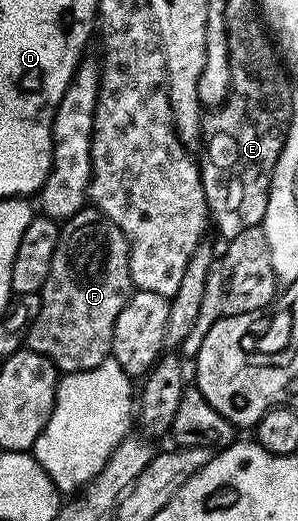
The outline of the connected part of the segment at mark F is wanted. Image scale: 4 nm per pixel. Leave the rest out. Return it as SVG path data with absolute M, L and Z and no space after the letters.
M84 207L72 217L66 218L62 222L59 231L59 242L57 243L57 251L53 251L53 263L49 275L45 279L41 290L43 302L41 303L41 311L37 315L35 324L29 327L26 348L33 350L35 353L45 355L60 374L76 373L77 371L89 371L93 367L97 367L105 358L112 356L111 344L113 343L113 327L117 323L117 315L121 315L121 311L127 306L128 299L131 298L133 286L131 283L131 251L127 247L127 236L121 231L121 227L117 227L117 223L113 223L108 217L97 208Z

